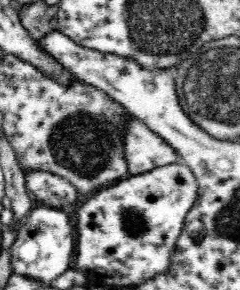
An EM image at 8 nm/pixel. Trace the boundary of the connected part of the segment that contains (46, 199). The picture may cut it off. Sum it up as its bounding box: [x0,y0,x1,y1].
[25,171,79,208]

